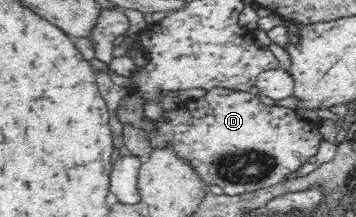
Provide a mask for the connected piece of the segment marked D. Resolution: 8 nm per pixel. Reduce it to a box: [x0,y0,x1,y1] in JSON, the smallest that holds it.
[147,88,323,196]

